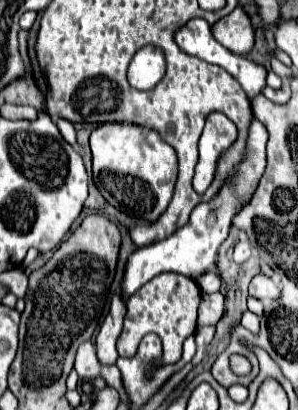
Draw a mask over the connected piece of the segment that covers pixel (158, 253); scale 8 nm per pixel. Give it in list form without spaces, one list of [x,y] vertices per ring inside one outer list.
[[[253,118],[253,122],[251,122],[247,142],[249,142],[247,144],[247,160],[243,160],[243,164],[239,166],[239,176],[235,176],[231,184],[223,186],[223,190],[217,194],[215,200],[211,200],[209,204],[199,204],[193,210],[191,220],[183,228],[179,228],[177,232],[167,236],[165,240],[153,242],[153,244],[143,246],[143,248],[137,248],[127,258],[125,274],[123,274],[123,282],[121,282],[121,298],[123,300],[127,300],[145,282],[149,282],[153,276],[157,276],[161,272],[177,272],[177,274],[183,274],[183,276],[189,276],[189,278],[195,280],[195,278],[199,278],[201,274],[205,274],[213,266],[217,250],[219,250],[221,242],[227,238],[229,230],[231,230],[233,216],[239,212],[239,208],[255,192],[259,176],[263,176],[263,172],[265,172],[267,128],[257,118]]]

